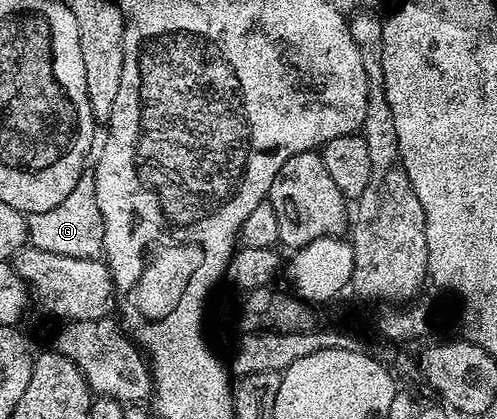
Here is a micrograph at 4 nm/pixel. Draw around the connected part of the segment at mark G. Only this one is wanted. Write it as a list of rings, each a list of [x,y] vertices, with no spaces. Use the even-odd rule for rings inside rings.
[[[84,169],[72,193],[59,206],[49,211],[30,212],[26,217],[28,241],[32,247],[86,260],[96,259],[102,253],[104,222],[97,206],[94,169]]]

